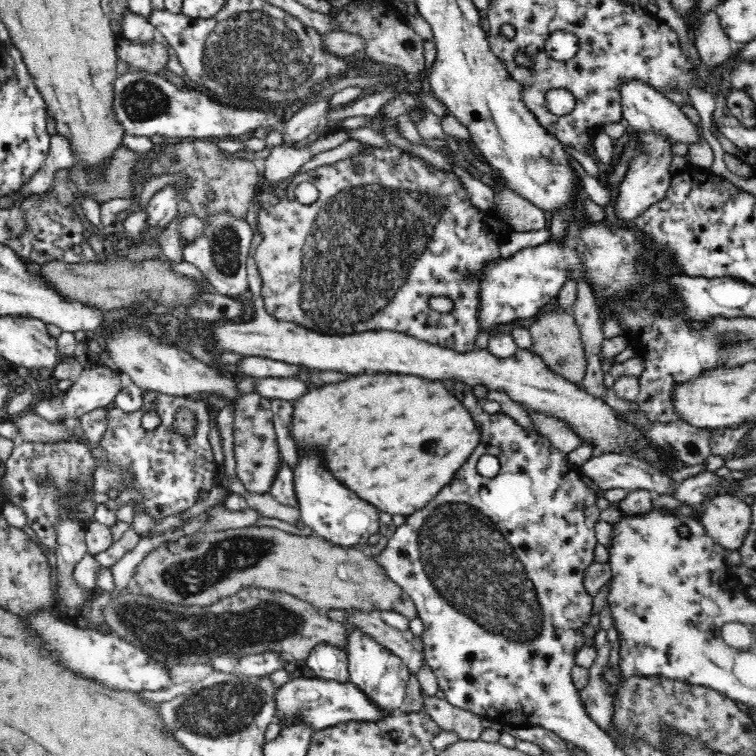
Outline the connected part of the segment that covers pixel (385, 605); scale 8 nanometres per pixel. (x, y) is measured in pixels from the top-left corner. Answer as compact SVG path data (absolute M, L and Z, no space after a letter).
M253 526L253 527L244 527L239 529L230 529L222 532L214 531L204 531L200 530L190 536L182 536L178 540L172 540L164 542L159 546L156 546L154 550L150 550L144 559L136 566L133 572L133 578L139 585L139 588L146 595L150 595L154 598L164 600L165 602L178 605L200 605L200 606L209 606L210 604L215 604L219 602L220 599L226 597L232 597L238 591L244 589L262 589L263 591L281 592L288 593L307 604L310 604L312 607L317 607L319 610L330 610L330 609L357 609L362 612L372 612L372 611L395 611L397 613L403 614L406 618L415 619L419 616L418 610L414 605L413 600L396 584L392 579L388 578L384 574L384 571L380 569L378 563L374 562L374 559L368 558L368 553L365 553L364 550L360 548L353 547L344 547L340 545L335 545L328 540L325 540L322 536L318 535L309 535L301 536L296 534L290 534L281 530L280 528L275 528L272 526Z

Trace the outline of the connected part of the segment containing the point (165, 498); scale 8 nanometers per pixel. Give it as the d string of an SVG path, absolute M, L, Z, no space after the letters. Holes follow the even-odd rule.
M148 391L144 392L143 400L139 411L126 413L114 405L107 408L108 430L101 440L101 446L107 452L107 468L115 474L115 478L103 494L108 500L118 502L122 492L136 490L142 496L145 514L154 520L162 520L190 510L198 504L200 494L208 494L214 486L220 486L214 483L220 470L210 445L213 409L200 396L178 398ZM181 407L190 408L198 414L199 430L191 442L178 439L170 426L172 414ZM146 411L155 411L161 417L161 425L153 431L141 425L140 420Z

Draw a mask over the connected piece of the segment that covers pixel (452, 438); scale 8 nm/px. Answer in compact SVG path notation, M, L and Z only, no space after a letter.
M362 372L358 376L346 376L344 380L310 388L304 398L295 402L295 406L293 435L297 439L298 447L302 444L320 444L328 456L328 466L332 468L332 472L336 472L336 476L340 476L342 482L346 482L346 486L350 486L360 498L374 504L379 511L389 512L392 515L411 515L420 508L424 508L430 500L435 499L439 495L438 492L455 479L460 466L468 464L470 456L483 440L483 428L475 419L473 412L444 386L442 380L428 380L428 378L410 376L410 374L390 374L390 372L388 374L366 374L366 372Z

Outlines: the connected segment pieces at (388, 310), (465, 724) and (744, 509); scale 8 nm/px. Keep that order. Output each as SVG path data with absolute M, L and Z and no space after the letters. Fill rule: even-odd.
M366 144L367 148L362 153L336 160L333 164L326 164L317 167L314 170L306 171L292 176L286 189L286 198L275 205L268 203L262 204L258 210L257 222L260 224L263 233L263 241L254 250L254 260L263 276L262 296L268 314L276 317L278 320L285 320L316 332L326 334L355 334L367 332L370 330L392 330L395 332L404 332L409 336L419 340L430 342L430 344L442 348L454 348L460 352L471 352L476 348L476 337L481 330L481 288L485 274L490 267L497 265L501 261L500 248L508 244L510 236L515 231L513 227L506 222L496 211L484 210L478 208L460 178L452 170L436 170L432 164L429 164L410 152L403 152L402 148L394 144L388 144L386 148ZM300 182L311 182L318 188L320 198L310 206L304 206L294 199L294 187ZM469 272L475 276L471 280L466 280L464 274ZM432 294L447 294L456 302L456 310L452 314L438 313L426 304L426 298Z
M424 695L422 710L436 723L438 730L454 733L462 740L478 740L482 734L481 715L454 706L445 698Z
M717 494L704 503L701 523L708 534L724 548L738 550L750 528L752 505L746 504L739 494Z

